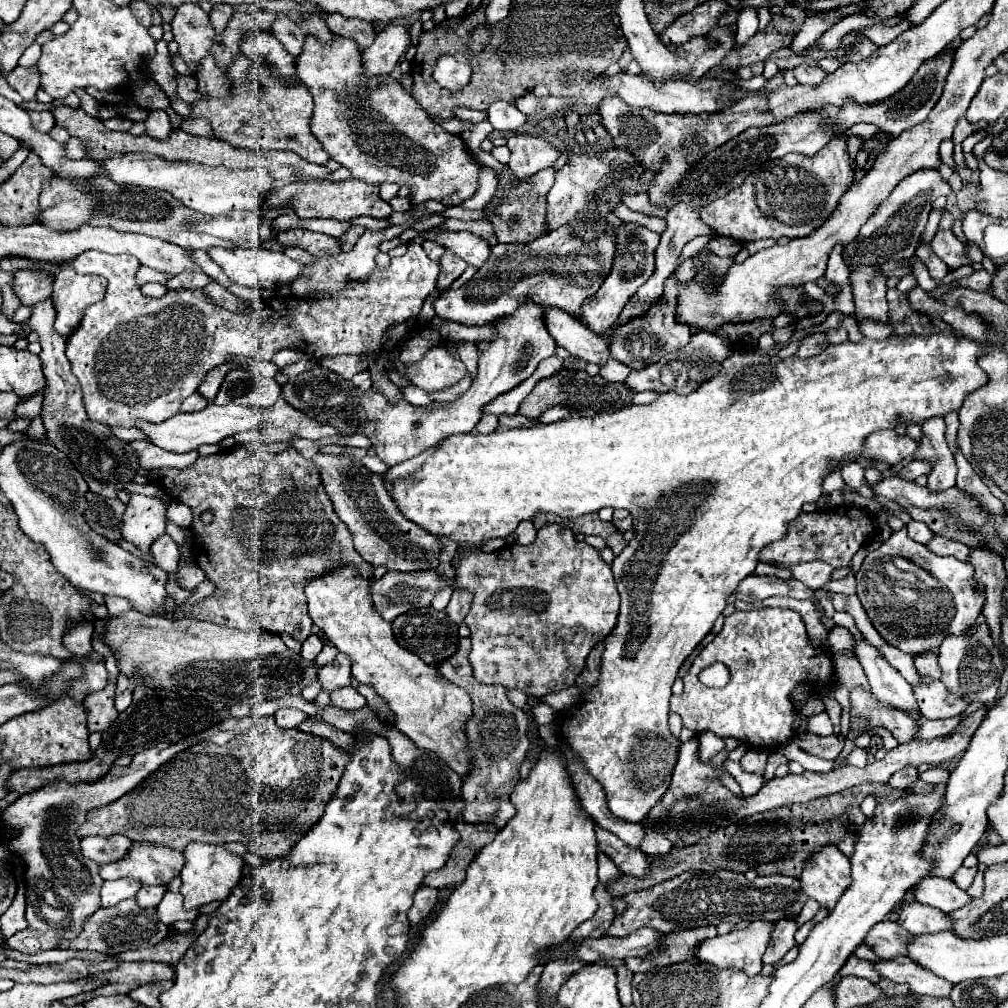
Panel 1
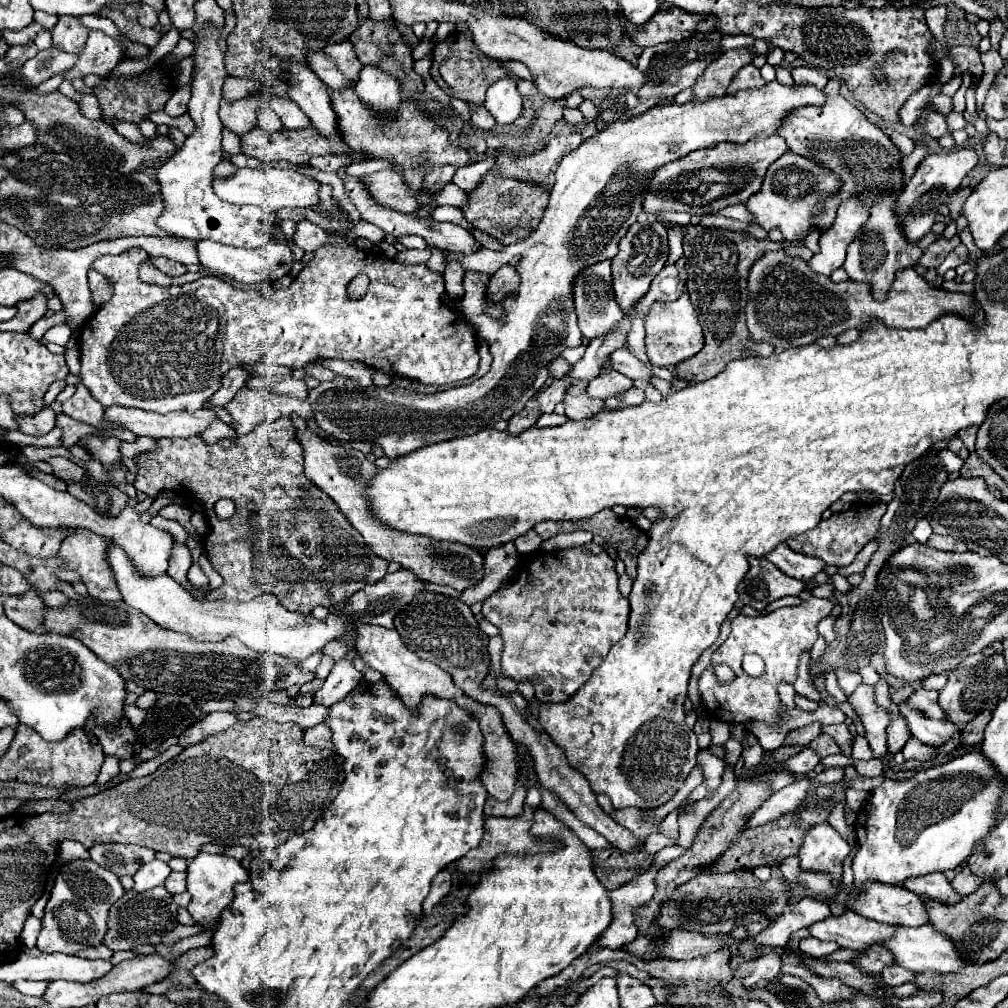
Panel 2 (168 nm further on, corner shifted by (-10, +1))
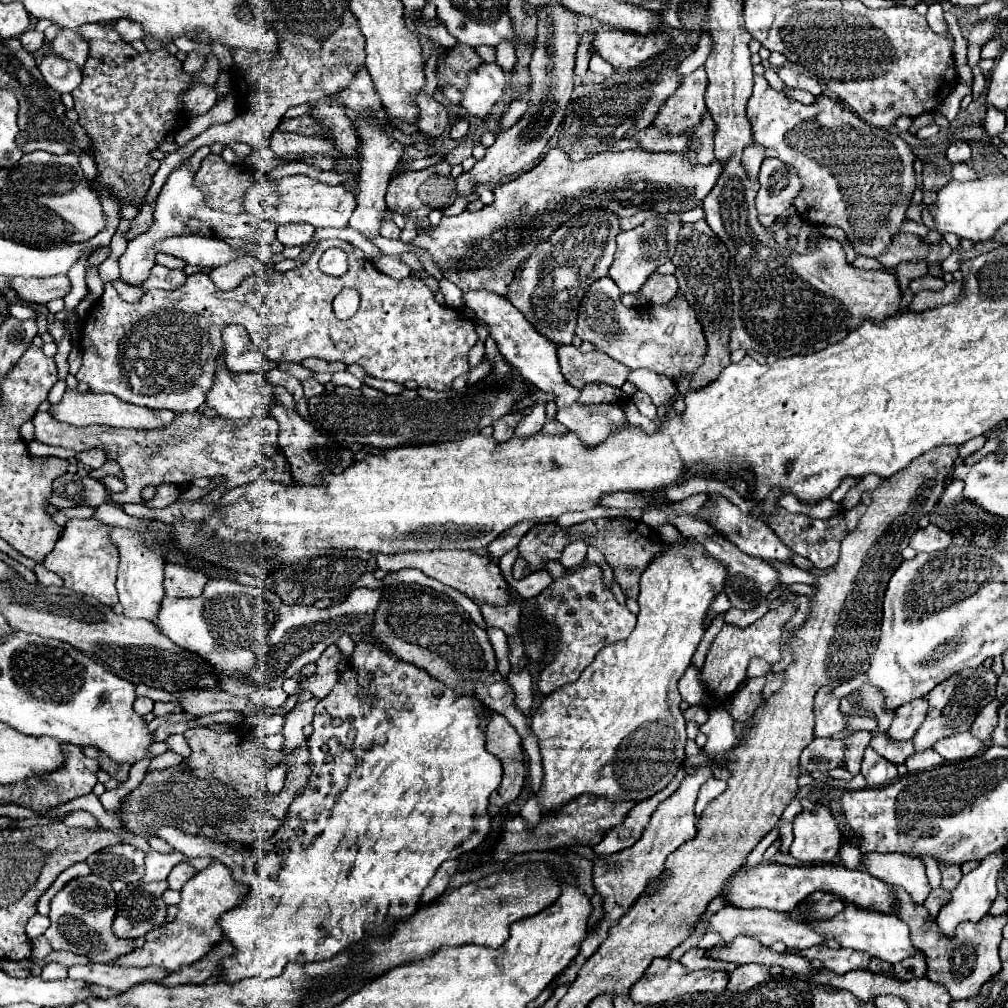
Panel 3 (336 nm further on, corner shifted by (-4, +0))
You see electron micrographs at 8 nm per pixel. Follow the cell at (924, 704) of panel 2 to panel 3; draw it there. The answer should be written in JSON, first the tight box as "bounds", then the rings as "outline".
{"bounds":[888,697,926,741],"outline":[[[926,697],[910,701],[910,705],[902,705],[902,709],[896,709],[888,735],[896,741],[912,739],[918,731],[918,725],[922,725],[922,717],[926,717]]]}

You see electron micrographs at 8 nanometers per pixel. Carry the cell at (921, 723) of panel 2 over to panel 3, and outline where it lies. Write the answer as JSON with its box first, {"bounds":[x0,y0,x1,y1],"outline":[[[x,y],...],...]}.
{"bounds":[934,733,984,763],"outline":[[[954,733],[954,737],[944,737],[934,745],[934,751],[940,753],[948,763],[970,759],[984,749],[984,743],[972,737],[970,733]]]}

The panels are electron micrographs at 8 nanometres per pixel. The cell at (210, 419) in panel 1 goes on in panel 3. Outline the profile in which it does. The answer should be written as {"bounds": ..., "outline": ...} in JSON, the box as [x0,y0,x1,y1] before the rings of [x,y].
{"bounds":[50,391,178,429],"outline":[[[66,391],[62,401],[58,405],[50,407],[50,413],[56,421],[62,423],[70,423],[76,427],[86,427],[86,425],[108,425],[108,427],[130,427],[130,429],[162,429],[166,425],[170,425],[178,413],[174,411],[154,411],[148,407],[138,407],[138,405],[130,405],[120,401],[114,395],[96,395],[96,393],[78,393],[74,391]]]}

